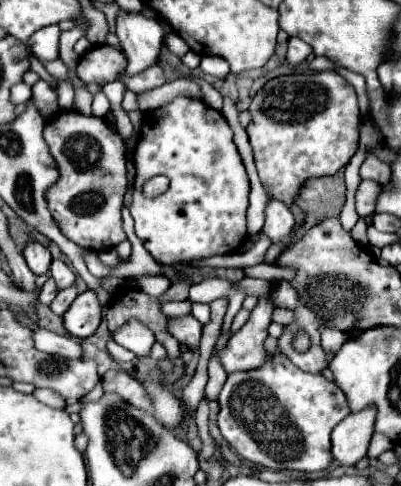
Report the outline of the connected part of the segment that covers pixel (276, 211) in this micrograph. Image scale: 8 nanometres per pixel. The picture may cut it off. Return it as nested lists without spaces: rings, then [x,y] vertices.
[[[269,199],[263,233],[269,233],[271,243],[273,245],[285,245],[293,227],[295,227],[293,213],[287,207],[283,207],[283,203],[279,203],[277,199]]]

